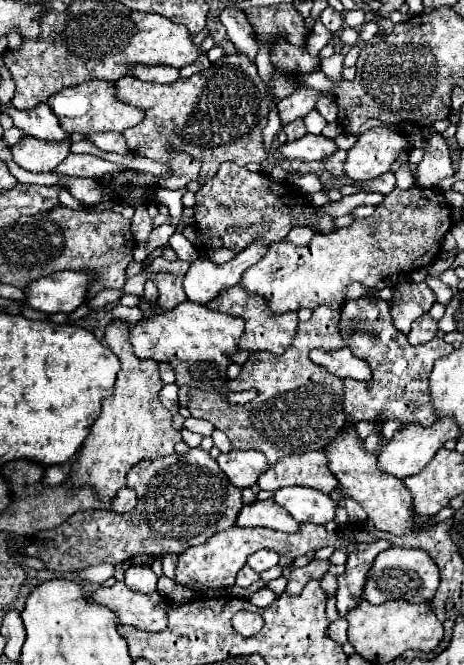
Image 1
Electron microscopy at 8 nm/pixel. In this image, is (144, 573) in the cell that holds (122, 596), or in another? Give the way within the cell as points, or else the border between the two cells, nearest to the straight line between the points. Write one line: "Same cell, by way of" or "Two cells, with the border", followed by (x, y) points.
Two cells, with the border (124, 582), (127, 588), (130, 588), (135, 592), (153, 593), (157, 591)

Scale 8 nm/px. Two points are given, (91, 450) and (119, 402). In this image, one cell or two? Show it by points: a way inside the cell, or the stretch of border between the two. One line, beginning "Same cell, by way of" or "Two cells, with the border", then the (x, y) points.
Same cell, by way of (102, 425)

